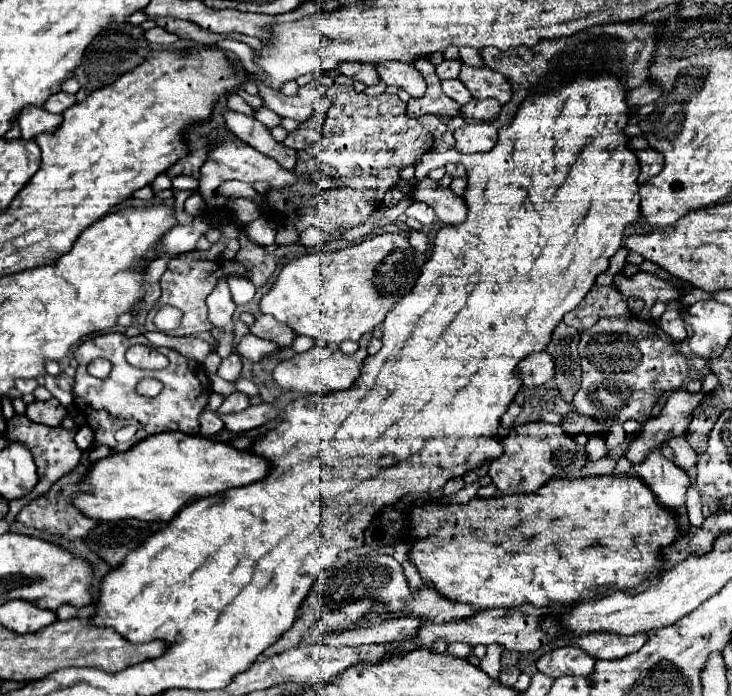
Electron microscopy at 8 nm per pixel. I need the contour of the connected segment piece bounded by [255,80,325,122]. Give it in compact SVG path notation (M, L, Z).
M255 80L255 84L259 88L259 96L261 96L263 104L269 110L273 110L279 116L293 118L297 122L307 120L315 108L315 104L319 102L319 98L325 94L325 88L319 82L301 86L295 96L283 96L281 92L265 86L261 80Z

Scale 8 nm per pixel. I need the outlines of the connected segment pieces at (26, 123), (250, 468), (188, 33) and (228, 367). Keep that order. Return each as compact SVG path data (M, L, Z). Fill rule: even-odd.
M25 108L19 112L17 122L21 126L21 138L29 140L41 132L53 132L61 122L61 114L51 114L45 108Z
M165 432L139 442L127 452L97 460L85 474L75 506L85 516L105 522L125 518L169 522L197 498L219 496L231 488L263 480L269 472L271 462L249 450L237 450L227 442L203 436Z
M155 18L155 22L157 22L157 26L161 26L163 30L167 30L167 32L171 32L171 34L177 34L179 38L189 38L189 40L195 40L195 42L201 42L201 44L215 44L215 42L217 42L217 34L207 32L207 30L199 28L197 24L187 22L187 20Z
M231 354L229 358L225 358L217 370L217 374L223 378L223 380L231 380L235 382L237 378L241 378L241 358L239 354Z

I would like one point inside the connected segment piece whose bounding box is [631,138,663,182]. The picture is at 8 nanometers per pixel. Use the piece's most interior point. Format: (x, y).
(650, 162)

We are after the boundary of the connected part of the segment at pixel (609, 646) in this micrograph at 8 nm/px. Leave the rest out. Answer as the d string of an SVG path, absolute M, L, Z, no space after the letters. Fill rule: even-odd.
M583 634L573 642L595 660L617 660L631 652L637 652L647 640L647 634L633 634L633 638L621 638L619 634Z

